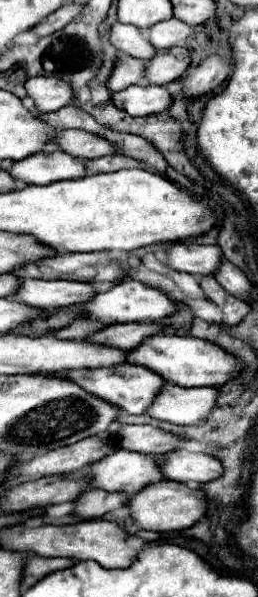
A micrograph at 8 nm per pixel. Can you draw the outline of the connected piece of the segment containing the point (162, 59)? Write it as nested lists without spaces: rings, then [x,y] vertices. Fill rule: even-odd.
[[[171,47],[165,53],[157,53],[147,61],[145,81],[151,85],[167,85],[171,81],[183,79],[191,67],[191,55],[187,47]]]

